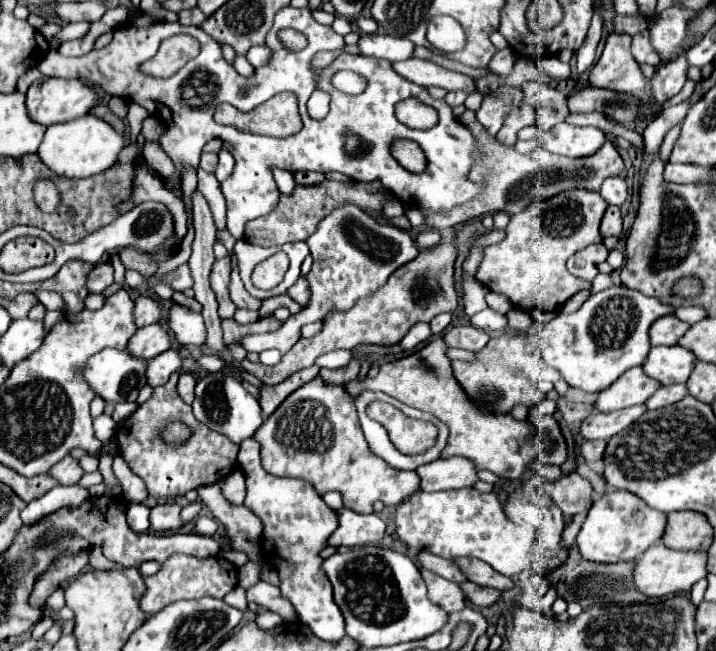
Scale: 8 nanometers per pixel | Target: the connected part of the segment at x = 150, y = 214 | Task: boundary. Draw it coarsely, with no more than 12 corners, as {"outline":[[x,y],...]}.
{"outline":[[147,201],[77,243],[37,227],[25,235],[55,241],[65,255],[95,265],[123,247],[153,249],[173,233],[163,203]]}

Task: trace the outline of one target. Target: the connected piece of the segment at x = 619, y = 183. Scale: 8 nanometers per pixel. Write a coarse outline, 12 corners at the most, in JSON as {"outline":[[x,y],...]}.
{"outline":[[609,177],[599,195],[609,205],[623,205],[627,185],[621,177]]}

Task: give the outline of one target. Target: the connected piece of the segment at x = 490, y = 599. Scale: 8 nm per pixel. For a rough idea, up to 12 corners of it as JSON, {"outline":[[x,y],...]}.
{"outline":[[463,581],[463,589],[473,605],[489,607],[501,591]]}

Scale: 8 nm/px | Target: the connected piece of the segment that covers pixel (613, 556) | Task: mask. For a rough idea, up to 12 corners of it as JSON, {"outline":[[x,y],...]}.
{"outline":[[627,491],[591,505],[575,539],[595,563],[635,561],[665,513]]}

